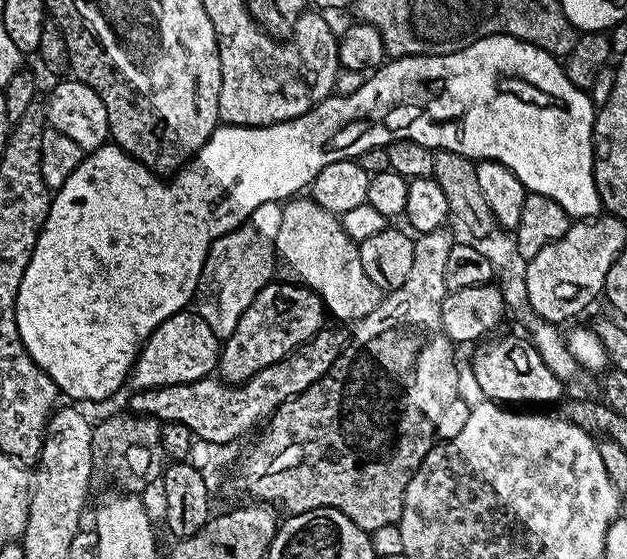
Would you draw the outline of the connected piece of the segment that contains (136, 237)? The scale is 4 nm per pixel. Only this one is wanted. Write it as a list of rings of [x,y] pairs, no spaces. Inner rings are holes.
[[[495,34],[489,38],[480,38],[474,44],[467,46],[465,50],[455,50],[452,54],[419,54],[418,56],[410,56],[409,58],[394,58],[385,61],[383,66],[373,69],[371,73],[369,73],[365,78],[368,79],[366,79],[365,82],[357,88],[357,90],[352,90],[349,92],[349,94],[337,93],[335,96],[324,98],[313,110],[309,110],[307,114],[303,114],[297,118],[291,118],[285,122],[279,122],[273,126],[267,124],[221,124],[217,126],[213,134],[210,135],[210,137],[208,137],[206,140],[206,144],[203,146],[203,148],[201,148],[201,150],[196,153],[196,157],[191,159],[191,161],[189,161],[187,165],[185,165],[183,169],[181,169],[179,173],[177,173],[171,180],[165,180],[163,177],[161,177],[161,175],[153,174],[152,171],[147,170],[146,167],[141,164],[141,162],[135,162],[125,150],[120,149],[120,147],[115,144],[105,144],[101,146],[99,150],[91,151],[91,153],[89,153],[80,161],[78,168],[74,168],[74,172],[70,176],[70,180],[66,180],[66,184],[62,184],[62,188],[58,191],[55,191],[54,197],[51,199],[50,205],[48,207],[48,215],[44,221],[44,226],[40,230],[40,235],[36,241],[34,252],[30,256],[30,264],[22,276],[22,284],[18,288],[18,296],[16,297],[16,319],[18,320],[18,332],[22,336],[22,344],[26,348],[26,352],[30,352],[30,356],[32,359],[34,359],[34,361],[36,361],[38,368],[45,370],[50,376],[50,380],[54,380],[57,391],[59,391],[63,397],[64,394],[66,397],[68,397],[65,399],[75,400],[77,403],[100,402],[103,400],[103,398],[108,398],[111,396],[111,394],[118,393],[120,390],[120,385],[122,385],[123,382],[127,383],[129,381],[132,368],[136,365],[136,357],[139,356],[140,350],[144,346],[144,341],[147,340],[147,338],[149,338],[149,336],[152,335],[153,332],[156,331],[156,329],[158,329],[158,327],[166,321],[166,319],[168,319],[170,316],[181,313],[181,311],[187,307],[184,305],[186,305],[187,302],[189,305],[189,303],[195,299],[196,286],[198,283],[200,283],[200,273],[204,267],[204,261],[208,255],[208,250],[212,247],[213,242],[219,240],[223,234],[229,234],[231,230],[241,226],[243,222],[245,222],[245,220],[249,218],[250,215],[252,215],[254,208],[258,208],[267,202],[283,203],[285,200],[299,195],[301,192],[307,191],[309,187],[311,187],[312,181],[318,176],[318,172],[322,172],[322,168],[326,168],[326,164],[334,164],[335,162],[341,162],[347,158],[356,160],[358,157],[360,157],[360,154],[366,152],[368,149],[374,149],[376,147],[387,148],[387,146],[389,146],[389,144],[391,144],[391,142],[394,140],[409,138],[418,144],[428,147],[428,149],[433,152],[437,150],[449,150],[450,152],[458,152],[462,156],[466,156],[467,158],[473,160],[497,162],[506,168],[510,168],[510,172],[514,172],[514,176],[518,176],[518,180],[522,185],[524,185],[525,191],[527,191],[527,193],[541,194],[542,196],[552,198],[554,201],[556,201],[557,204],[559,204],[559,206],[566,211],[569,219],[591,220],[601,213],[602,207],[600,205],[600,197],[598,196],[598,188],[596,187],[596,177],[592,171],[592,129],[596,123],[597,107],[593,106],[591,97],[589,97],[585,91],[580,90],[574,84],[570,84],[570,80],[566,76],[563,65],[561,65],[561,63],[558,61],[557,55],[548,54],[542,48],[538,48],[534,44],[526,44],[517,38],[511,38],[508,34]]]

